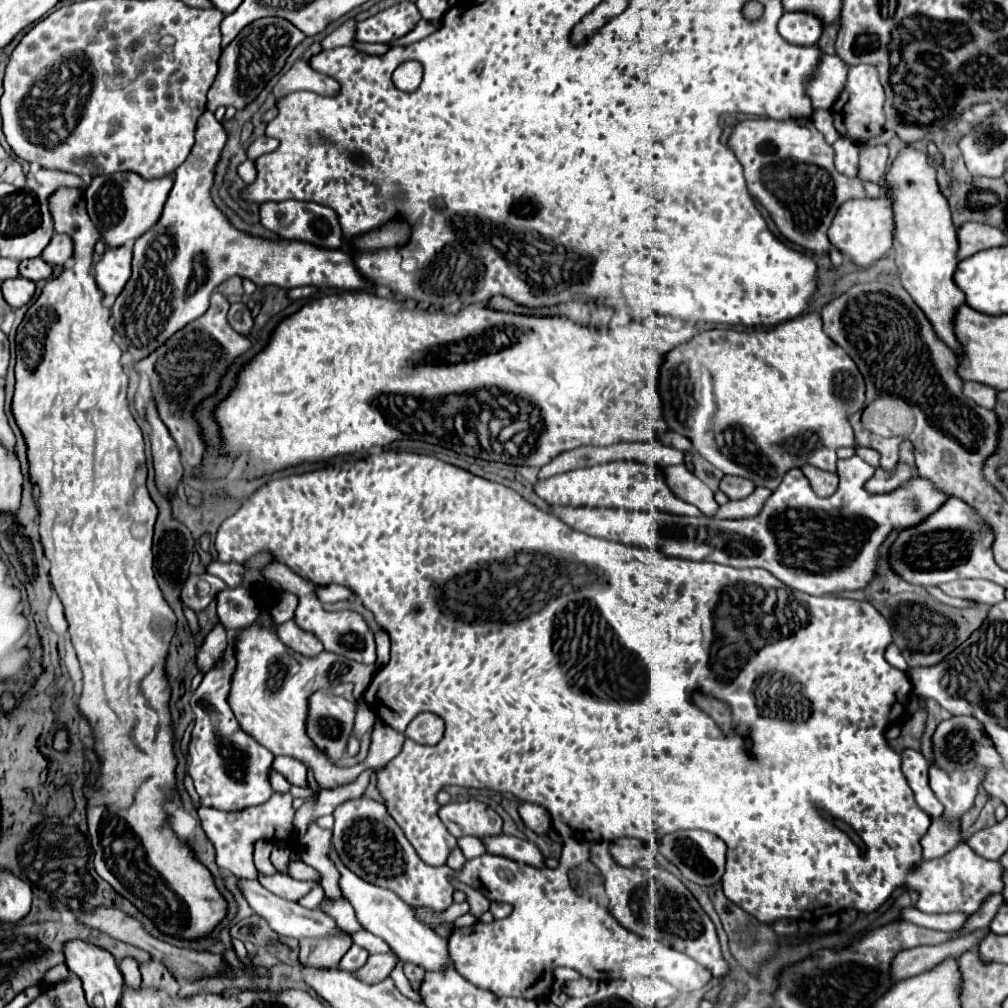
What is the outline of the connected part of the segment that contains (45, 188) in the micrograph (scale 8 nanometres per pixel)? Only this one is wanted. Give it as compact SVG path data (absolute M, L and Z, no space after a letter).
M40 167L36 173L26 175L26 185L38 195L38 197L48 197L54 193L58 187L68 185L68 187L86 187L86 183L76 177L74 173L64 173L64 171L46 171Z

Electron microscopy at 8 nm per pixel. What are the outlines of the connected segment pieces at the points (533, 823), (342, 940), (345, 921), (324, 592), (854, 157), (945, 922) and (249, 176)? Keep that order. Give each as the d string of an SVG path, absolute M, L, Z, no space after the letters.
M522 803L520 817L524 819L524 823L530 823L530 827L536 827L536 833L542 833L542 835L552 826L550 813L536 803Z
M346 935L326 939L300 939L300 963L306 963L306 967L338 967L350 945L352 939Z
M346 899L328 901L328 905L326 905L326 901L322 901L322 903L320 903L320 909L322 909L326 915L330 915L342 931L348 931L350 935L362 929L362 925L360 925L358 919L356 919L354 907L352 907Z
M332 584L324 587L317 587L316 595L322 603L334 603L349 599L353 593L348 587Z
M840 137L838 141L832 143L832 149L836 151L834 163L836 169L848 177L856 177L856 169L858 169L858 147L854 147L852 141Z
M908 907L902 909L898 921L910 921L914 925L926 927L926 929L936 929L936 931L956 931L962 927L962 923L966 921L968 915L960 915L960 913L944 913L944 915L928 915L918 911L916 907Z
M244 161L240 167L238 167L238 175L242 177L242 181L244 183L254 183L254 175L256 175L256 171L254 171L254 161Z

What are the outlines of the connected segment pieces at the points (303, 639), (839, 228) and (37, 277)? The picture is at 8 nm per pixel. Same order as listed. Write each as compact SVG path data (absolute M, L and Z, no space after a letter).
M286 621L282 625L276 625L276 635L286 647L290 647L292 651L296 651L304 657L316 657L318 653L324 651L322 643L312 633L302 631L294 621Z
M878 197L878 199L850 199L846 201L828 231L830 243L834 249L838 249L842 255L846 255L854 265L858 267L868 267L880 257L884 257L890 247L892 247L892 209L890 209L890 199L888 197Z
M34 257L34 259L20 261L18 271L20 271L22 277L26 277L30 281L42 281L42 279L48 279L50 277L52 267L48 263L44 263L40 257Z

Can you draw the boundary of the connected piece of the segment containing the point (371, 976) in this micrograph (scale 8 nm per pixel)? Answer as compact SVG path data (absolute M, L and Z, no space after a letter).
M390 953L370 955L370 959L366 961L366 965L356 971L356 979L362 979L364 983L384 981L392 973L394 965L396 965L396 957L390 955Z

